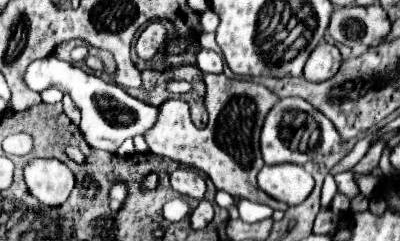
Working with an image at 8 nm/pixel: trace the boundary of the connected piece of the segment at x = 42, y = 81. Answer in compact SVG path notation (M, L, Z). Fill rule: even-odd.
M54 55L34 61L28 67L24 79L26 79L28 87L38 93L48 87L58 87L62 93L68 93L74 99L74 103L78 105L78 109L82 111L80 131L84 133L88 145L92 145L94 149L104 149L104 151L116 153L116 149L126 139L148 133L148 129L152 129L156 125L158 115L160 115L158 107L152 107L144 101L138 101L138 99L130 97L122 87L108 83L96 75L88 75L78 65L70 65L66 61L60 61Z

